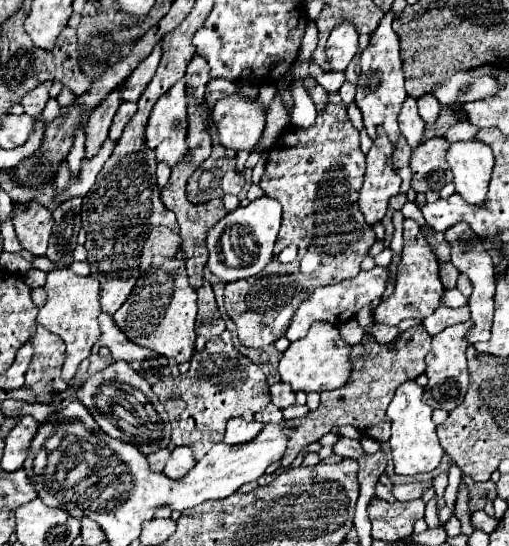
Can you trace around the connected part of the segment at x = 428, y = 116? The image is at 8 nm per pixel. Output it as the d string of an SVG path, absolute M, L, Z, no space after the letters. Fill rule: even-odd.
M425 93L423 97L417 99L417 103L419 103L419 115L423 117L423 121L433 123L439 113L439 101L431 93Z

